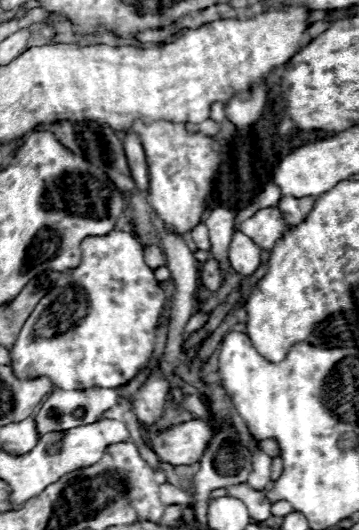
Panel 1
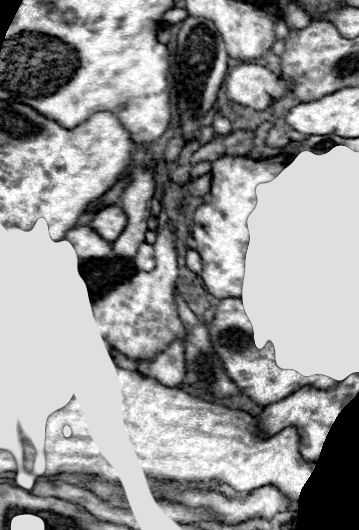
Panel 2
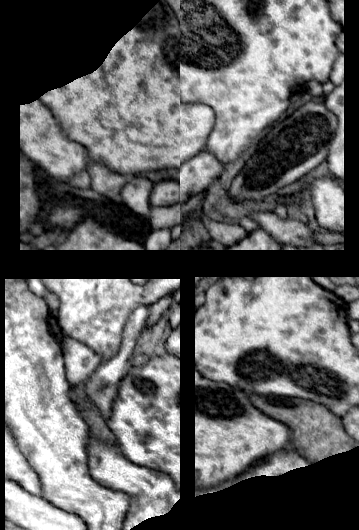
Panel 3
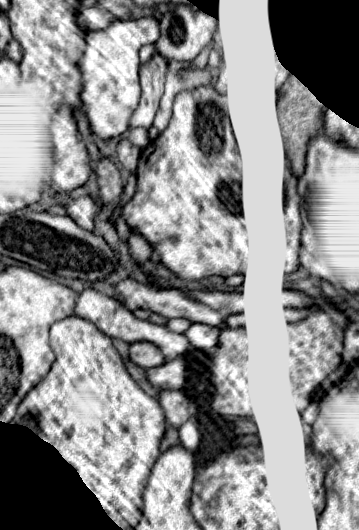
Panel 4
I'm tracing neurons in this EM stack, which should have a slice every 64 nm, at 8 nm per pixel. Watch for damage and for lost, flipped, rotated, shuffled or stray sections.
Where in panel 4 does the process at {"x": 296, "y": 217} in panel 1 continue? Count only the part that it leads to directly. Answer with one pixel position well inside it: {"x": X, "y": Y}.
{"x": 174, "y": 402}

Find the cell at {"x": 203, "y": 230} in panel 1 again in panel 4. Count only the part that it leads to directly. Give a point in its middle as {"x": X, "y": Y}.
{"x": 203, "y": 337}

